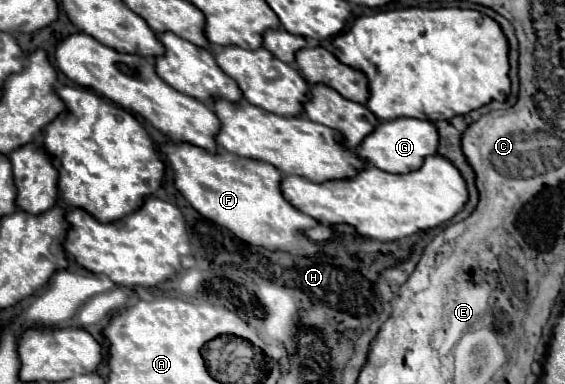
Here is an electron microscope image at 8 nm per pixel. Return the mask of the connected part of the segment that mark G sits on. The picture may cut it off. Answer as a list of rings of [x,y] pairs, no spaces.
[[[401,117],[393,121],[383,121],[375,127],[371,135],[355,149],[357,157],[371,167],[387,173],[411,173],[423,165],[423,159],[437,153],[437,129],[431,121]]]

